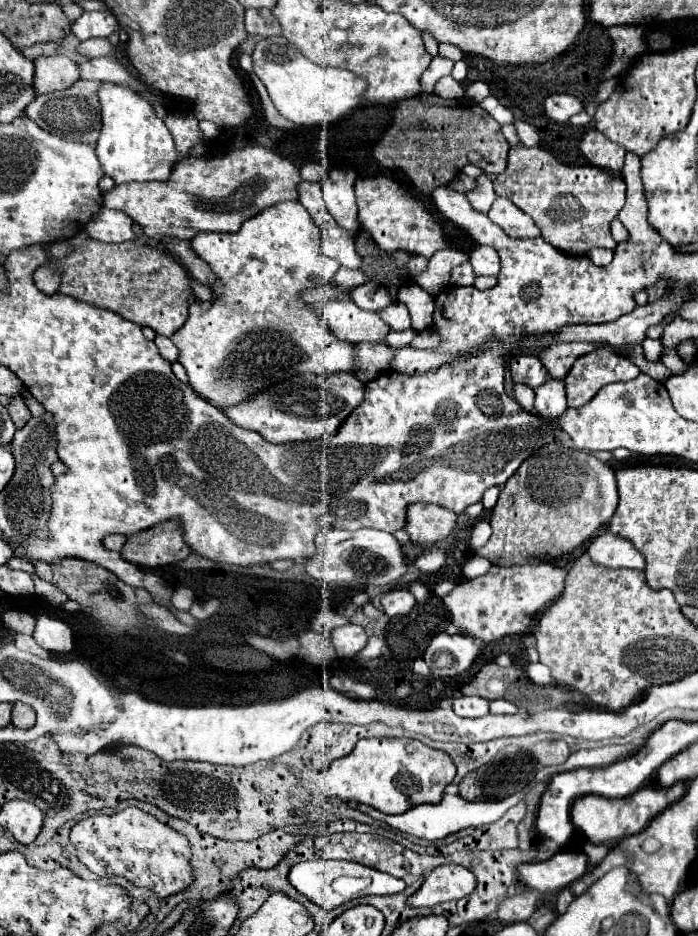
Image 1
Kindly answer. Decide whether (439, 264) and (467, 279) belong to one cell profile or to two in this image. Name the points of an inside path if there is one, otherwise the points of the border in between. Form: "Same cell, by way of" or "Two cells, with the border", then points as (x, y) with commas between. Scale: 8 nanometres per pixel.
Two cells, with the border (450, 287), (449, 278), (451, 270), (453, 270), (455, 266), (459, 266), (459, 264), (463, 264), (463, 262), (469, 260)

